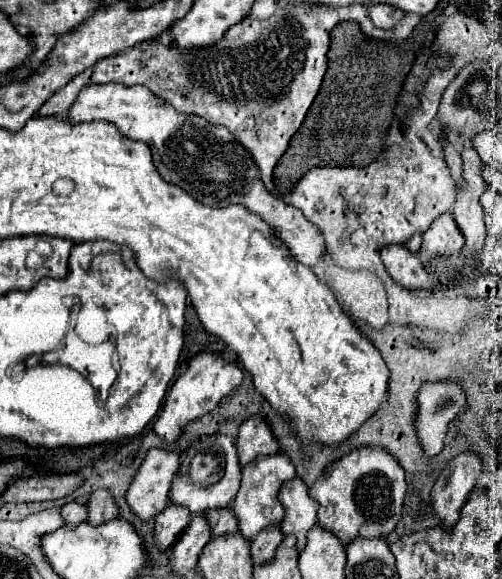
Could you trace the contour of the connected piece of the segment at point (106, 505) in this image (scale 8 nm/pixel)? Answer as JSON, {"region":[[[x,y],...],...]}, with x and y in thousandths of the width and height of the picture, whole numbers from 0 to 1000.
{"region":[[[191,846],[175,864],[175,902],[183,908],[195,908],[231,891],[235,891],[235,874],[227,867],[227,857],[215,846]]]}

